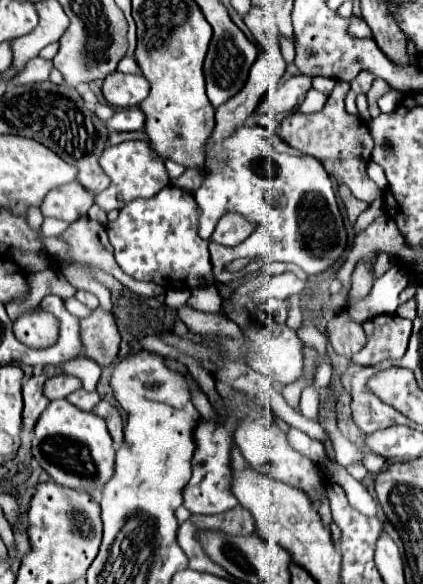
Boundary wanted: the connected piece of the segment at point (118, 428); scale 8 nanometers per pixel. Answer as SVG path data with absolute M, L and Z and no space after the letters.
M102 400L102 402L100 402L100 404L98 404L92 412L94 412L94 414L98 414L100 418L104 418L104 420L106 420L110 436L114 438L116 446L120 446L120 444L122 444L122 440L124 440L124 432L122 432L124 422L122 422L120 412L118 412L118 410L116 410L110 402L106 402L106 400Z

